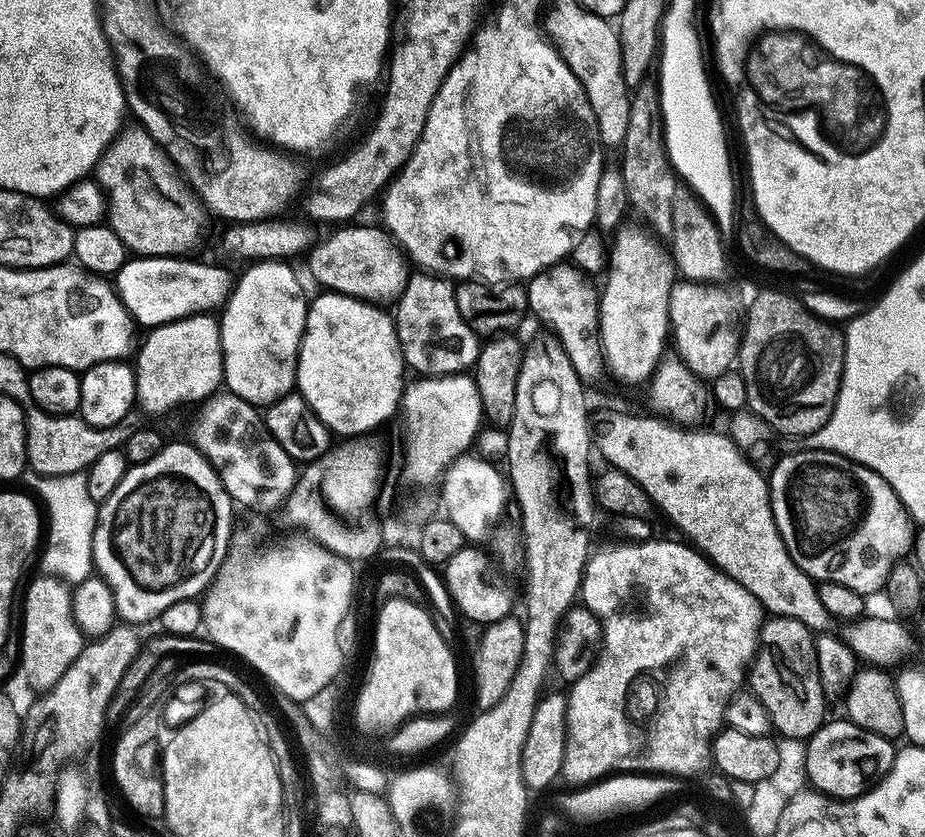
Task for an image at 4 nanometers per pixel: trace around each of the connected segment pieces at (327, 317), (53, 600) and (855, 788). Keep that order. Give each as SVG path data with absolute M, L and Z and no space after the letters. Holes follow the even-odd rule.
M321 291L321 296L317 300L313 299L308 306L308 317L306 318L306 326L304 333L300 339L300 353L296 359L296 388L299 396L308 403L310 410L314 410L314 414L321 422L328 427L329 433L342 436L340 438L360 438L363 432L372 432L379 424L384 424L388 419L397 415L400 400L403 398L404 387L406 385L406 365L404 355L400 349L398 342L398 334L396 333L396 322L391 315L388 316L383 307L377 303L368 303L365 300L359 300L357 297L344 296L340 292Z
M40 574L24 596L24 628L20 638L19 667L24 668L28 684L35 690L47 690L66 674L70 662L84 649L86 637L72 613L72 593L69 585L54 576Z
M847 718L829 719L806 741L804 772L813 789L833 800L856 800L880 783L898 758L897 745ZM832 720L832 721L831 721Z

